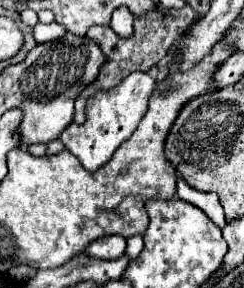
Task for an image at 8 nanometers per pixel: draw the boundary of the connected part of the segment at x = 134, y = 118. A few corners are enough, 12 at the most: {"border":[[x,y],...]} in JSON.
{"border":[[130,74],[86,102],[60,142],[88,172],[104,166],[148,110],[156,80]]}

